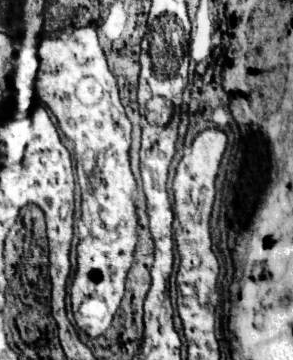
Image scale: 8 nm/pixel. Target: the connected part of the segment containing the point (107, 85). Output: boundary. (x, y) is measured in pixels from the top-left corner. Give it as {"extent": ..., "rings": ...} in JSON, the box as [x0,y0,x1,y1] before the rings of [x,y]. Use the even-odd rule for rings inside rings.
{"extent":[36,28,136,338],"rings":[[[76,28],[70,40],[60,38],[44,38],[38,46],[40,70],[36,76],[36,96],[52,110],[58,120],[60,130],[66,134],[70,142],[74,142],[74,156],[76,156],[76,170],[78,170],[78,184],[82,188],[82,220],[90,228],[90,236],[82,238],[76,246],[76,270],[70,288],[70,302],[72,314],[82,332],[90,338],[98,338],[106,332],[110,318],[116,314],[120,298],[124,296],[124,282],[126,274],[132,264],[132,252],[136,248],[136,210],[134,210],[134,190],[136,180],[130,170],[130,120],[126,118],[124,106],[120,104],[118,84],[112,72],[108,70],[106,56],[98,44],[98,36],[94,28]],[[92,150],[96,156],[96,170],[92,176],[86,176],[82,170],[82,154]]]}

